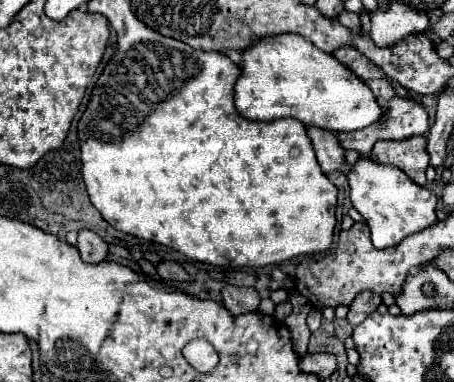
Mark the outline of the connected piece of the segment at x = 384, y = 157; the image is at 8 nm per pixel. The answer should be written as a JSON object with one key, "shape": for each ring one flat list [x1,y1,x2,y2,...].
{"shape":[[411,136,401,142,393,140,379,140,373,146,371,160,379,164,393,164,401,168,413,182,425,186,425,170,429,166,427,154,427,140,425,136]]}

